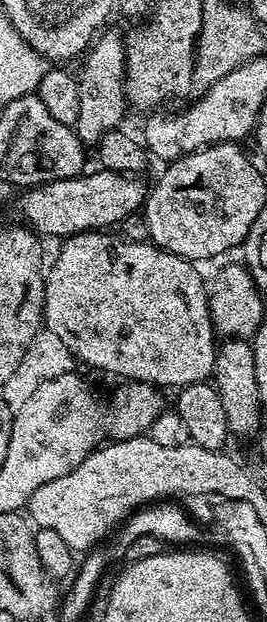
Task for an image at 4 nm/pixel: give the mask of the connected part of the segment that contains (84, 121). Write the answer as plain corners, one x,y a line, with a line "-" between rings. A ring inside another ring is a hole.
106,29
89,47
80,63
81,74
77,78
79,84
79,120
76,132
86,144
100,142
103,135
118,129
125,118
127,99
125,96
125,48
127,42
117,30

